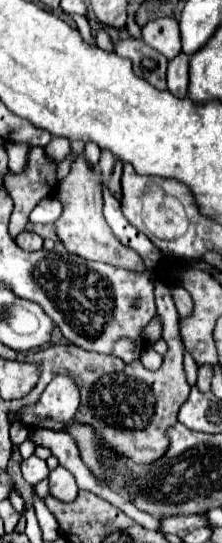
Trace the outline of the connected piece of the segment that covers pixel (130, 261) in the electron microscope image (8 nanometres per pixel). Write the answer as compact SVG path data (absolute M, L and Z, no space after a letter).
M85 156L75 158L69 176L59 184L59 200L63 202L63 214L55 222L55 234L65 246L67 252L77 254L87 260L107 262L111 266L119 266L131 272L143 272L145 264L139 254L127 246L123 246L107 226L103 218L103 198L101 198L101 172L91 168Z

